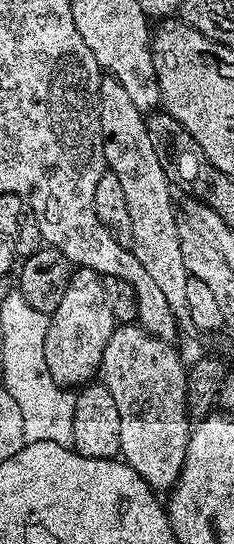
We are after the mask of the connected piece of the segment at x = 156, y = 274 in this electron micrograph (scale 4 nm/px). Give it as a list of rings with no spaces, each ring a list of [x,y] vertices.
[[[104,76],[98,82],[98,109],[100,131],[104,141],[104,160],[107,169],[118,176],[122,192],[126,192],[126,209],[130,212],[130,249],[138,264],[146,268],[146,273],[156,282],[166,295],[177,323],[188,322],[190,308],[186,304],[186,280],[190,277],[186,260],[182,260],[180,227],[176,222],[176,210],[172,207],[172,194],[168,191],[170,175],[150,144],[148,124],[145,115],[130,100],[122,84],[111,76]]]

